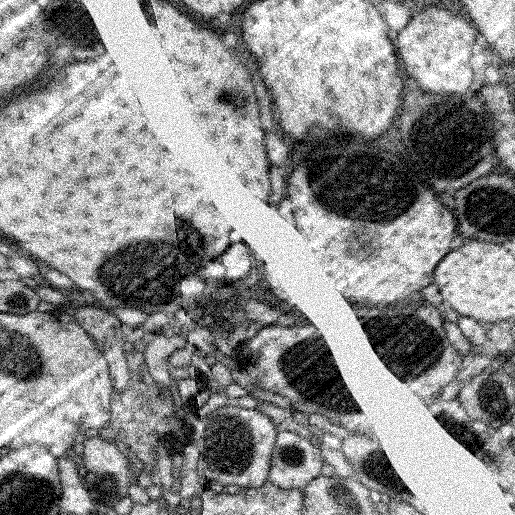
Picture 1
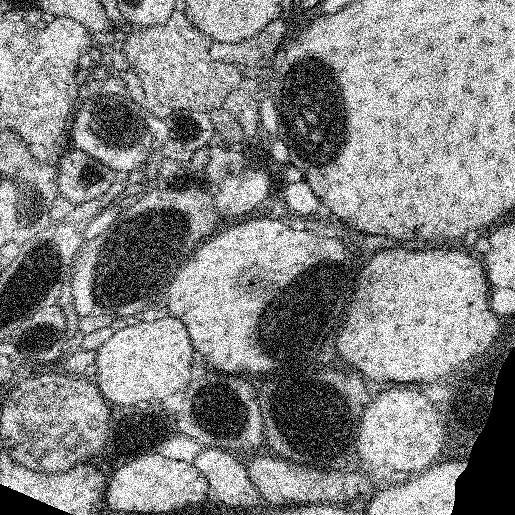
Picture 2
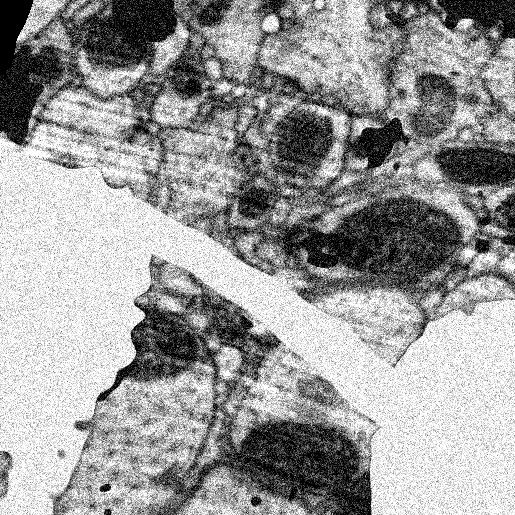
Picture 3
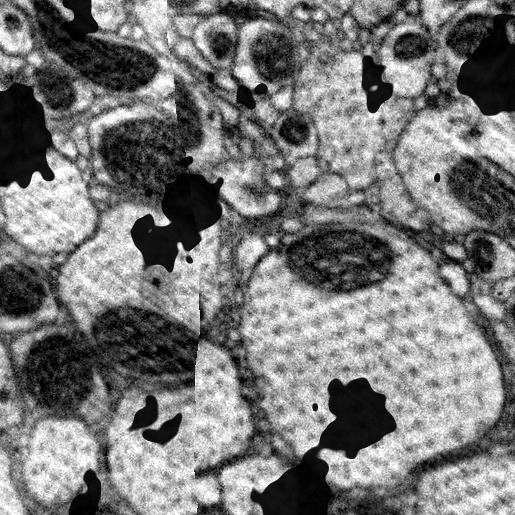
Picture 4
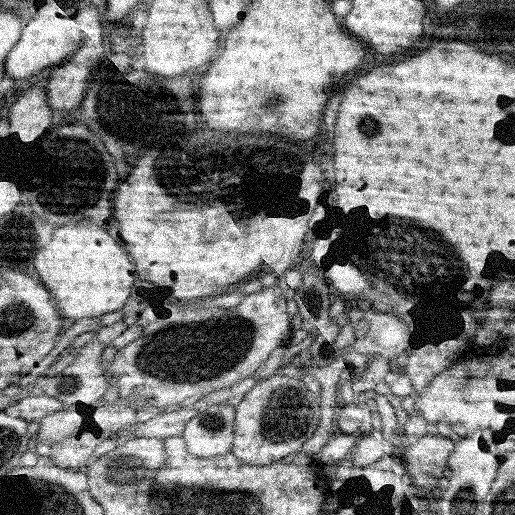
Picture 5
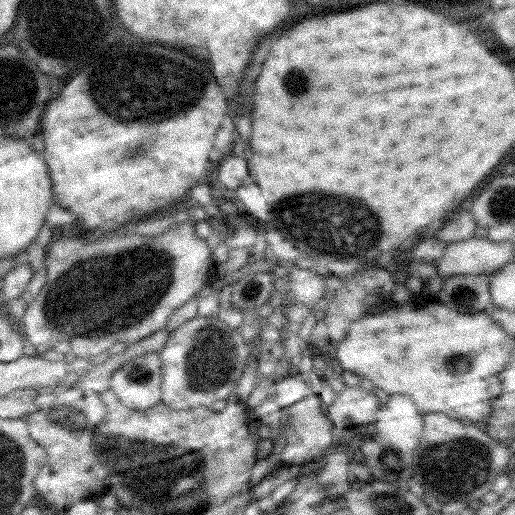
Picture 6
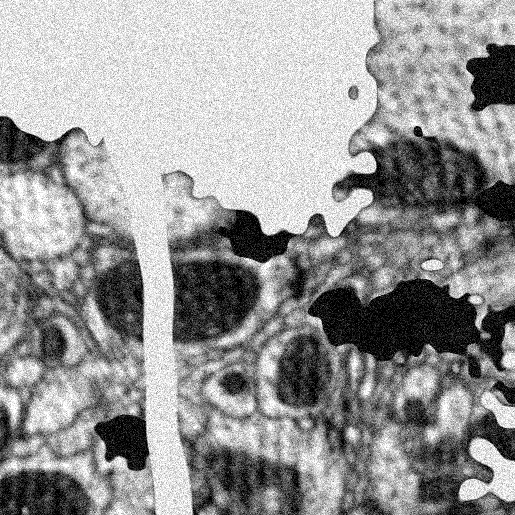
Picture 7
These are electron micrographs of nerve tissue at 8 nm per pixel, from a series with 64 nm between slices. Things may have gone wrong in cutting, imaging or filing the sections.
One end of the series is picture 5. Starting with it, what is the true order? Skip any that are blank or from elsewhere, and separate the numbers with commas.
5, 6, 7, 1, 3, 2, 4

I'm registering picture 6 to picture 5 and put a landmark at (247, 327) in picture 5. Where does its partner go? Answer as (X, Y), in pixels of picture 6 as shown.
(165, 262)

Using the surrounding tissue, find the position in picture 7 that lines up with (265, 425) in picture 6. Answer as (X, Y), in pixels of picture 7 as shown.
(351, 455)

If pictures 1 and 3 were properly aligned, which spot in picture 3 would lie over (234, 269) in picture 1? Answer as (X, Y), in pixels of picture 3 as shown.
(231, 354)

